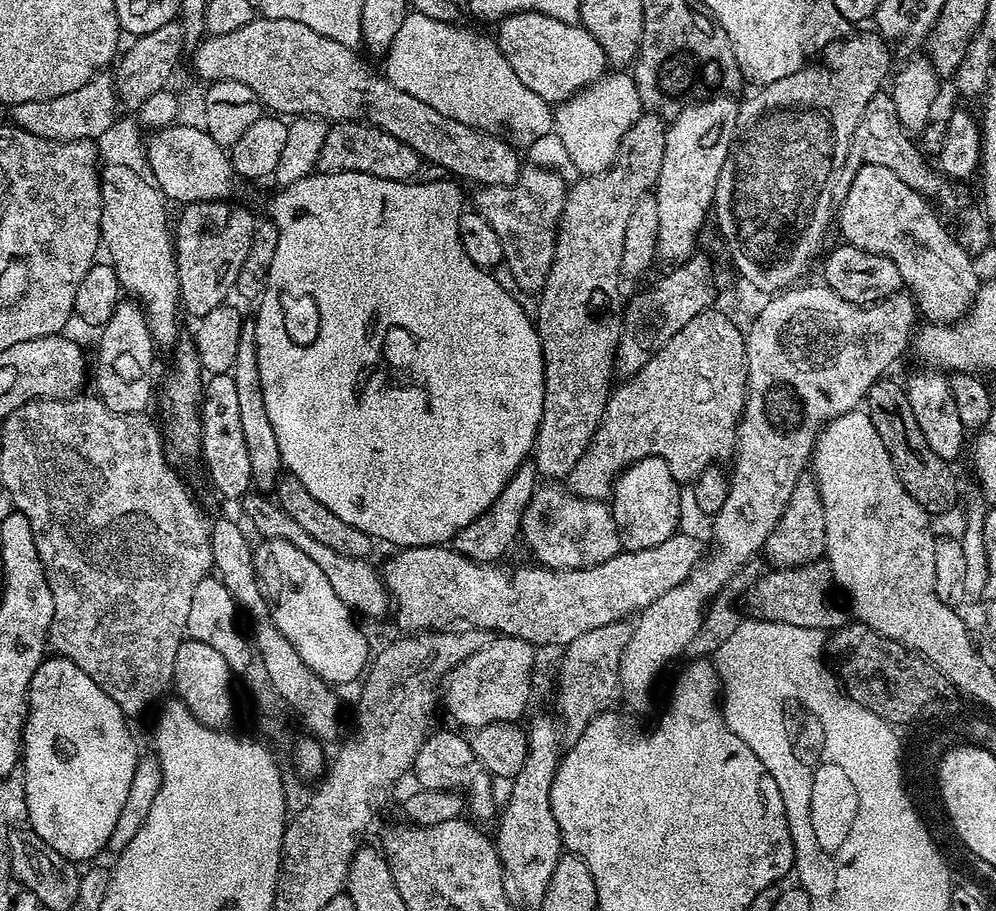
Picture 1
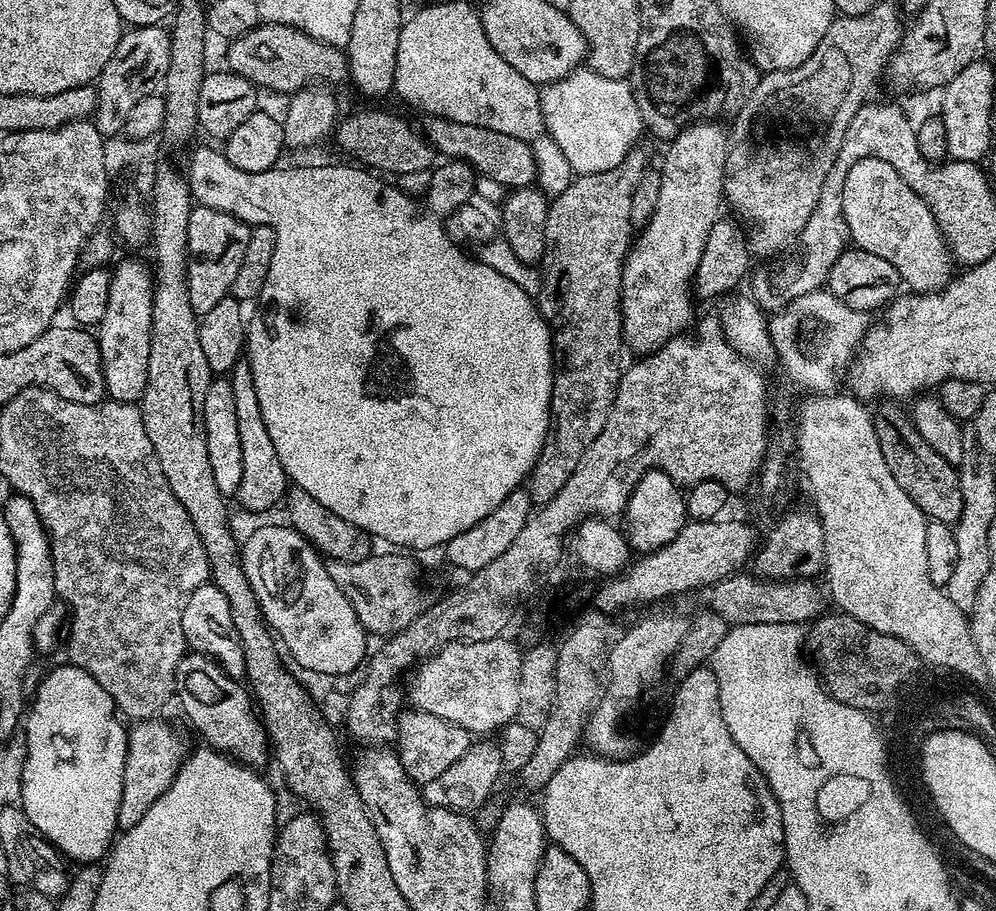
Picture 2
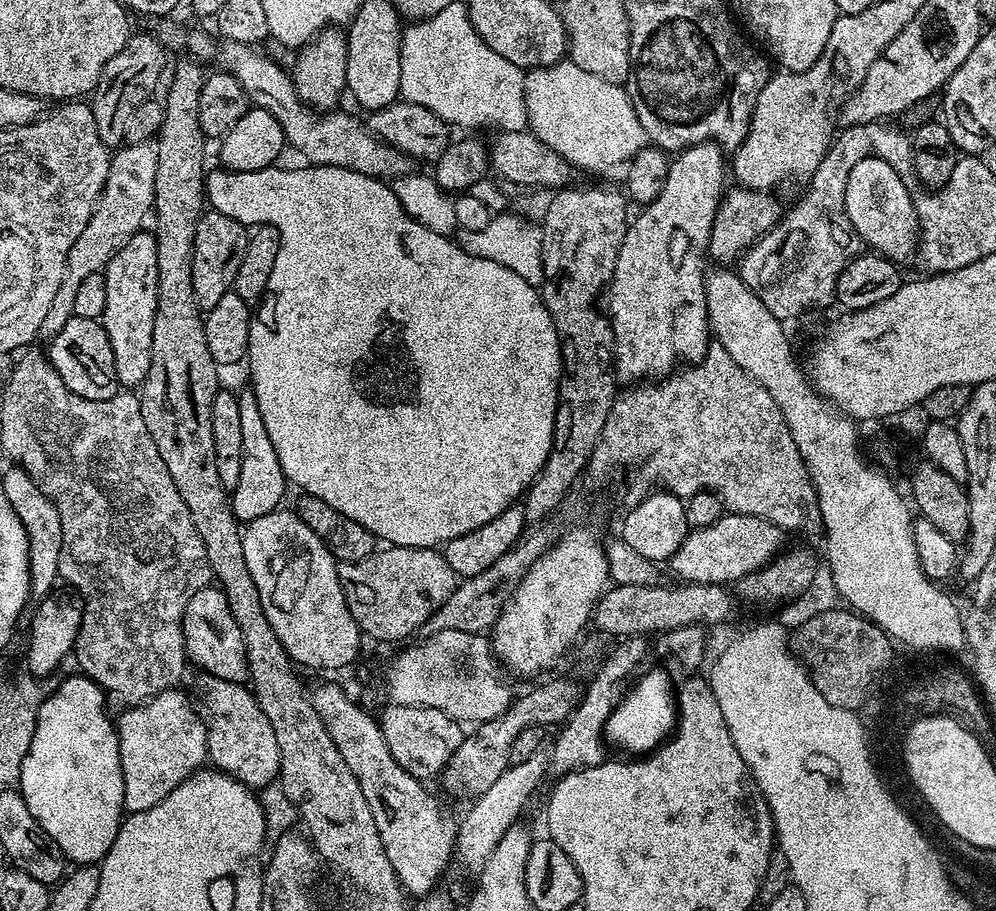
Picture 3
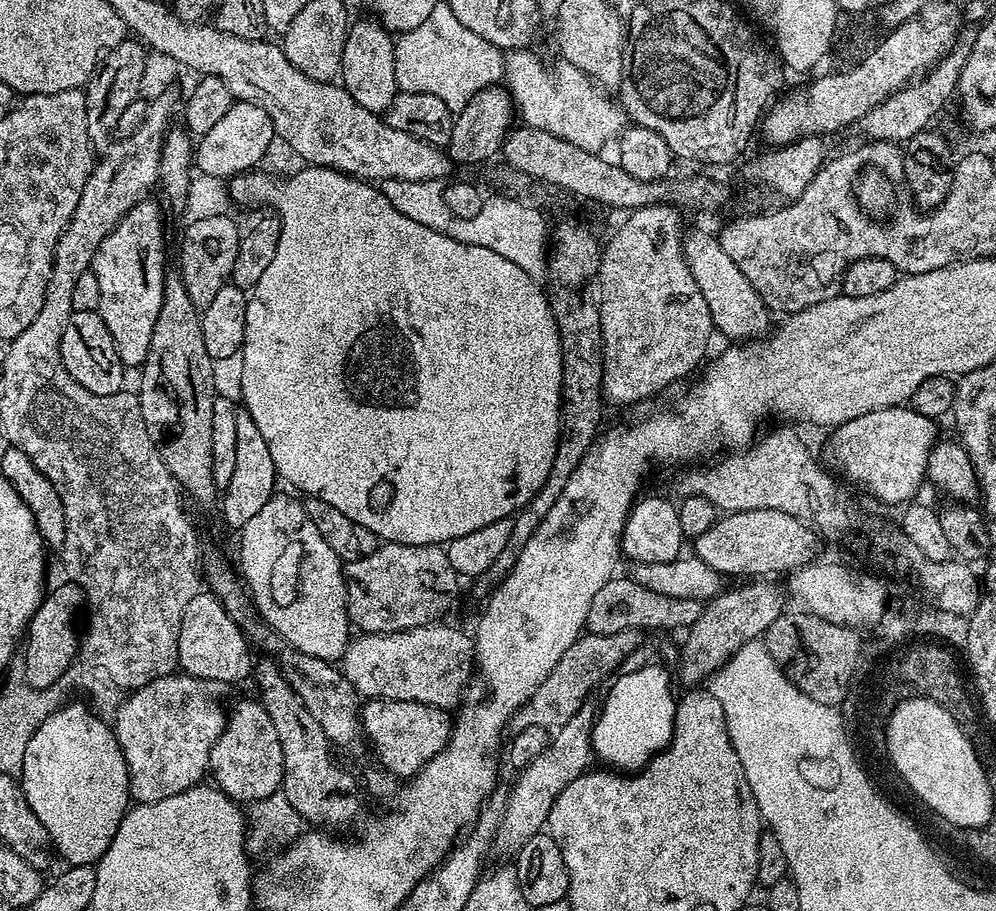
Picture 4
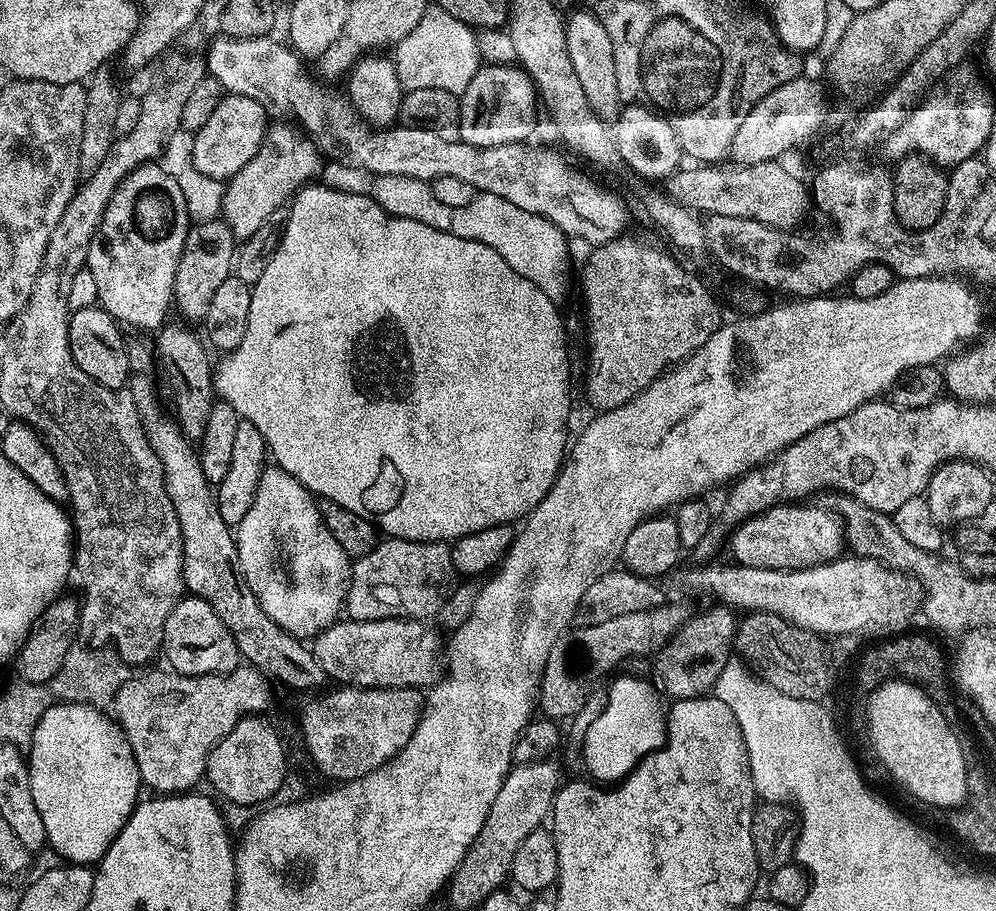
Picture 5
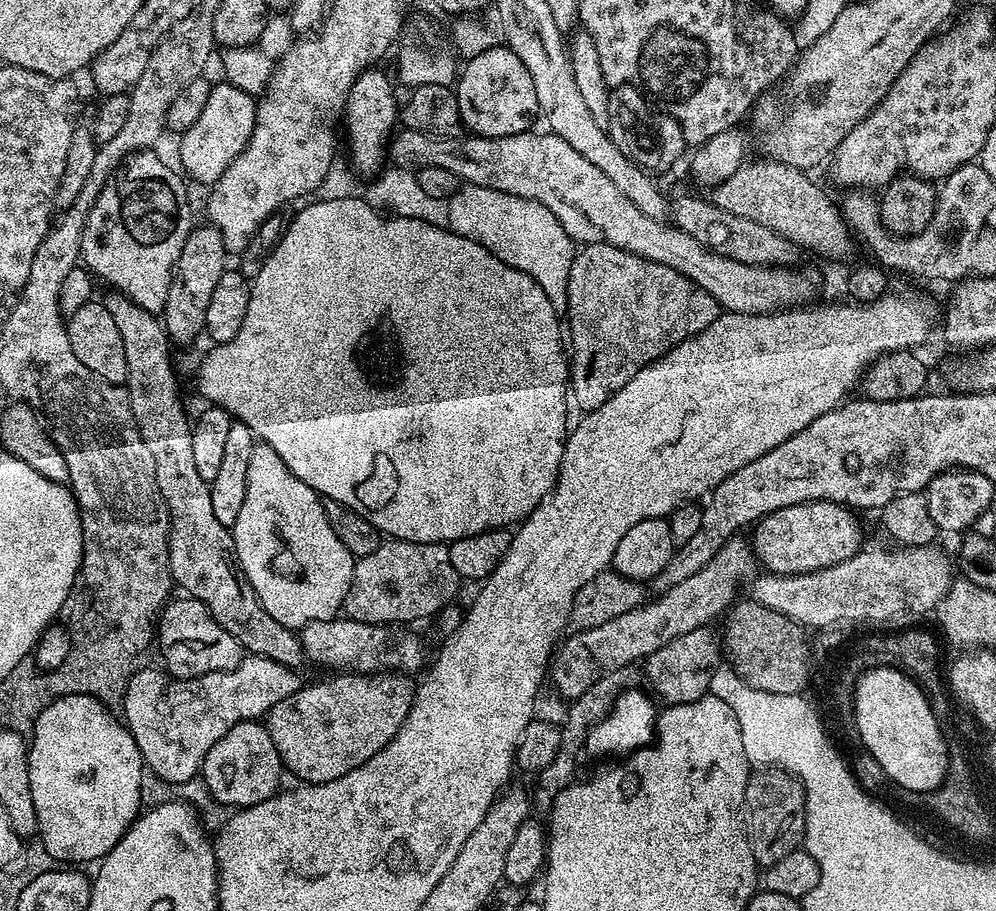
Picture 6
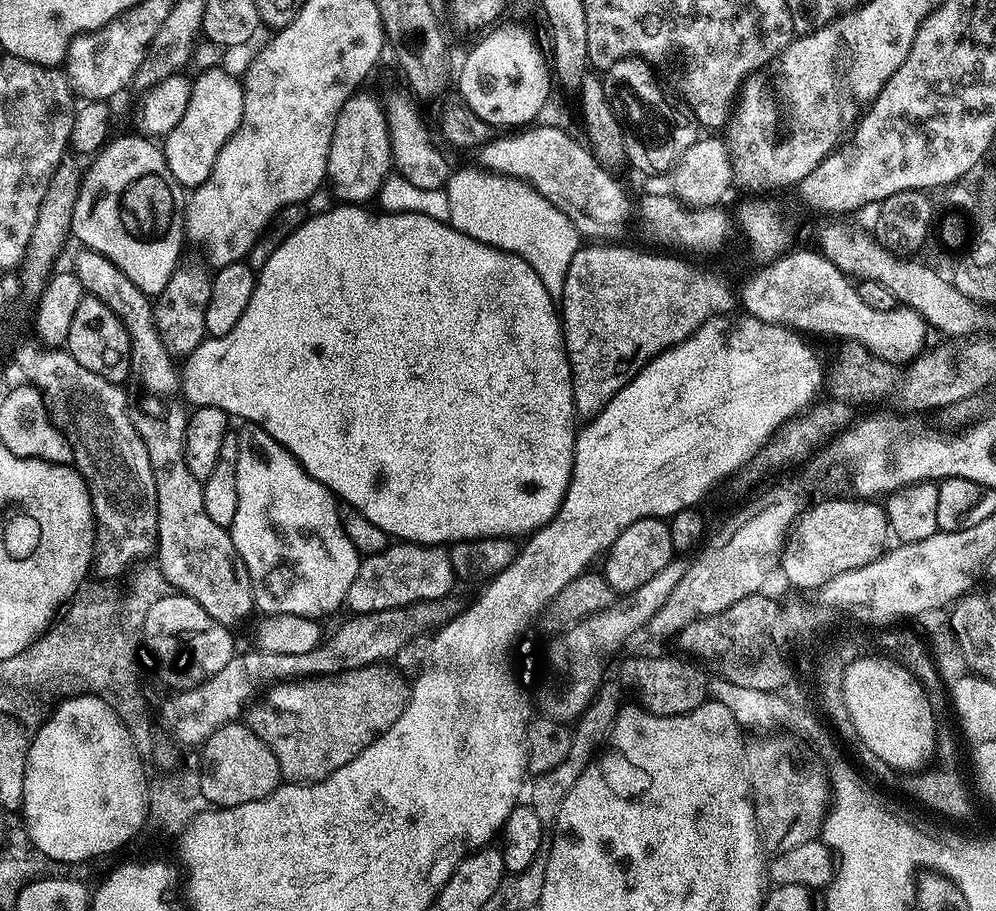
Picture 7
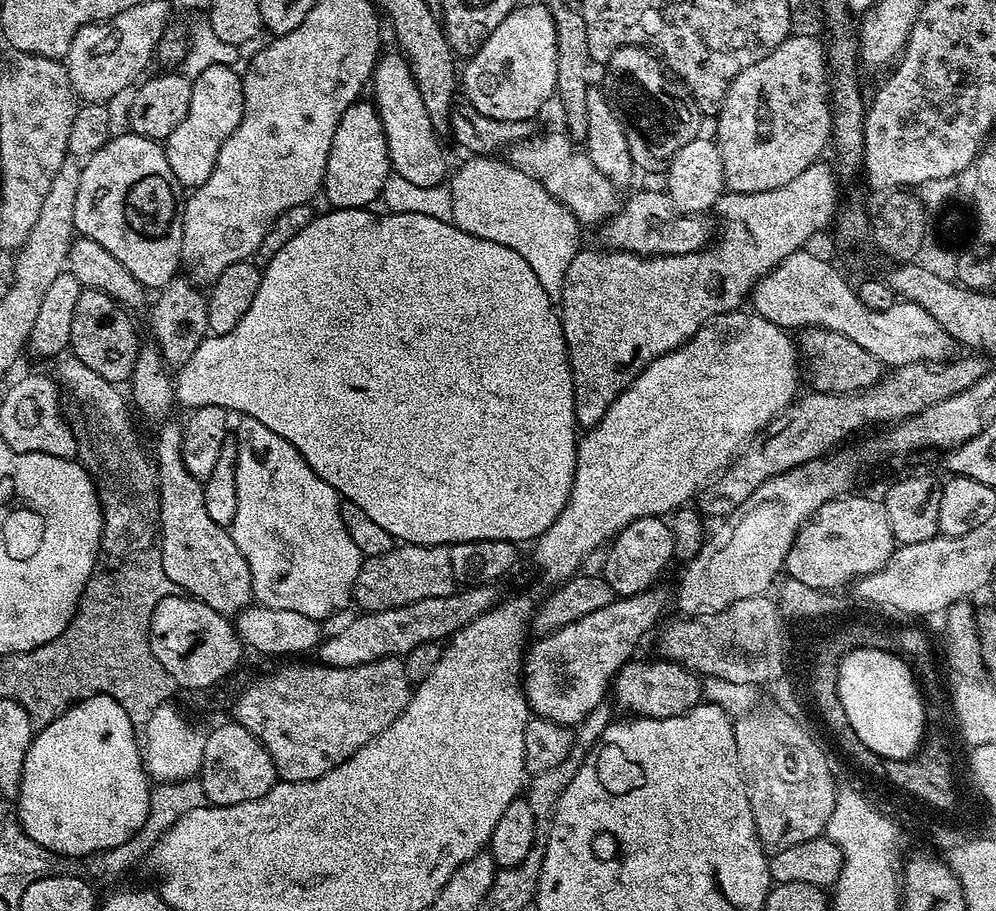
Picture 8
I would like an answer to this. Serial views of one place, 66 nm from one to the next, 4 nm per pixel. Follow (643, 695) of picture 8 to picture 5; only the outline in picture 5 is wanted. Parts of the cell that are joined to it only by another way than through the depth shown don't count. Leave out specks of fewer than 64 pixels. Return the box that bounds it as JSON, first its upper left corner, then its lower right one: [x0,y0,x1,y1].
[655,606,738,701]

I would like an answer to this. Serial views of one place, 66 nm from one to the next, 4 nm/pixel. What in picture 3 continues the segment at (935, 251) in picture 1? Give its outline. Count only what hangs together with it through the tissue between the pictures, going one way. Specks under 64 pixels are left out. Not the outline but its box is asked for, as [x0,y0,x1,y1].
[844,156,918,262]

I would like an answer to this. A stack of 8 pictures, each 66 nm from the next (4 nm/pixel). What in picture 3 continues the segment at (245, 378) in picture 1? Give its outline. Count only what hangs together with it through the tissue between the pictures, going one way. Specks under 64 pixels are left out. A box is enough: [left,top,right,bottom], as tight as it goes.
[230,390,286,522]

